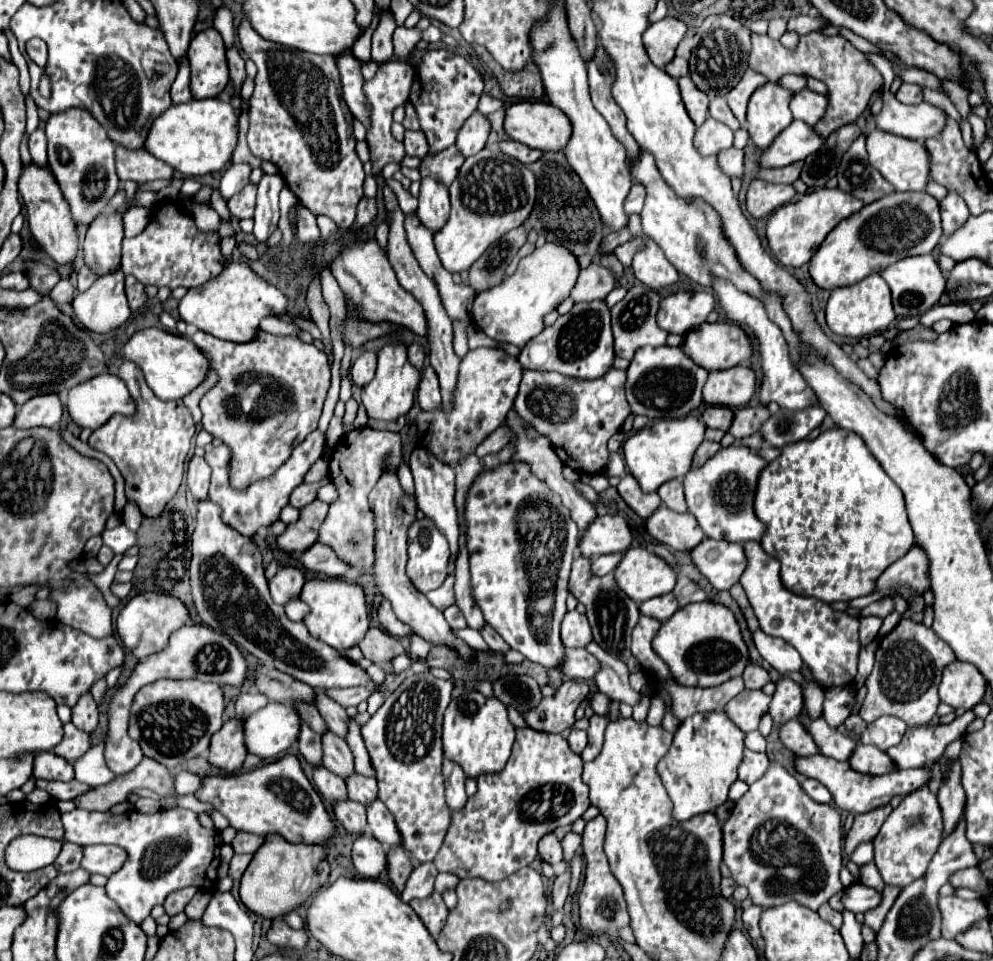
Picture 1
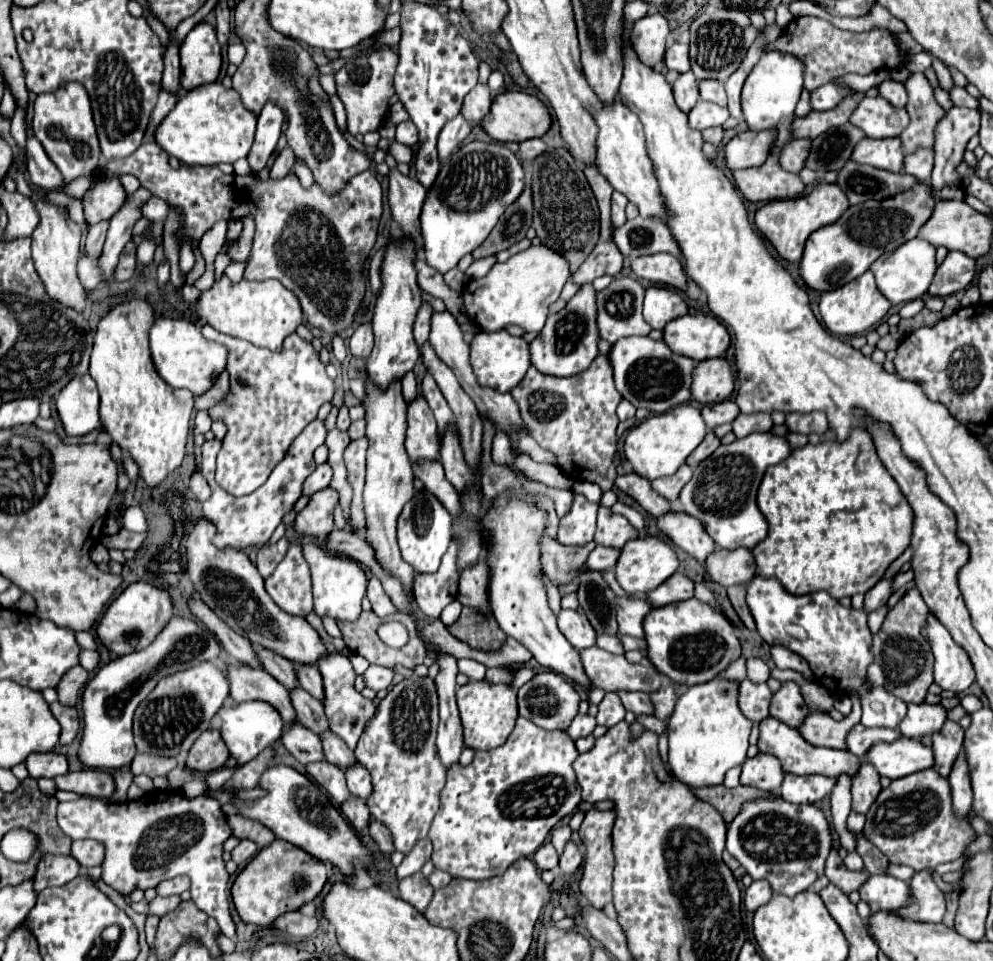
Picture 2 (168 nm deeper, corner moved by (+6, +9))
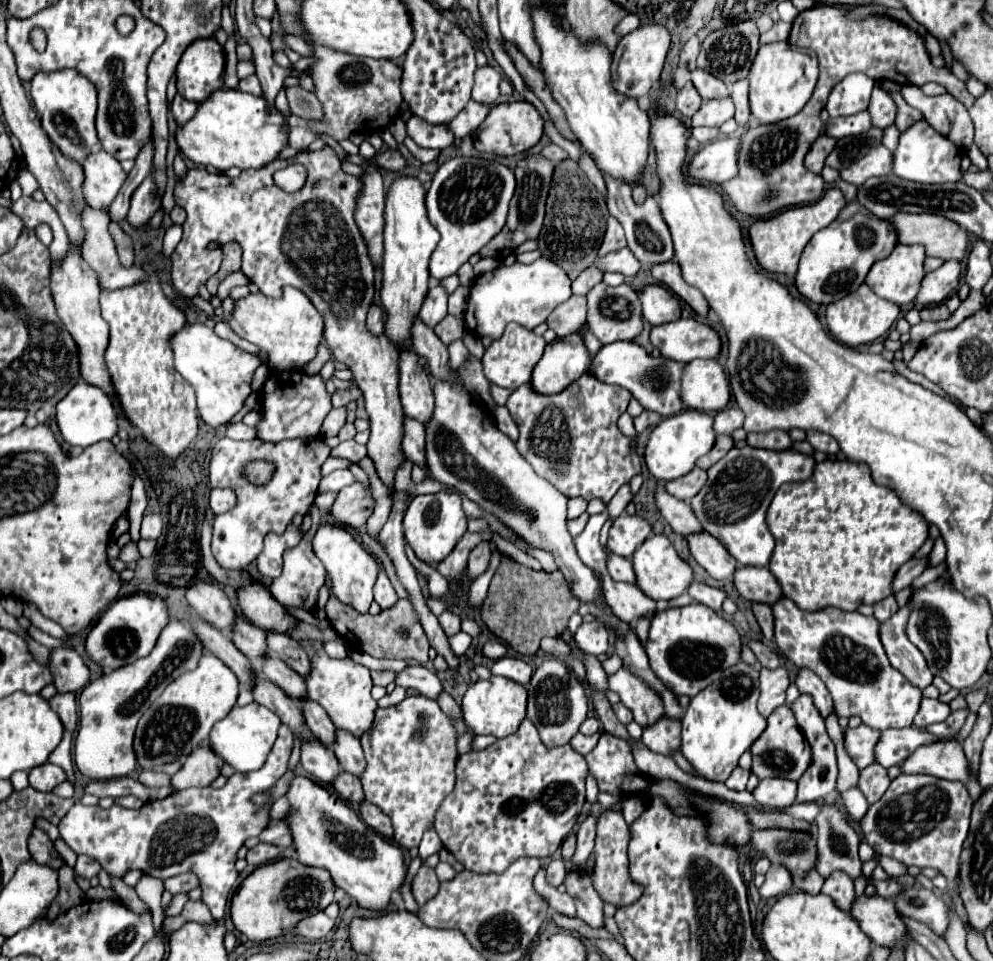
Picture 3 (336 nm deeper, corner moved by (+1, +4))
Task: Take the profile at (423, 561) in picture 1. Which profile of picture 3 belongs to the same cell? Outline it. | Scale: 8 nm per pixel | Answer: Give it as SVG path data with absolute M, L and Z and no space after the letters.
M439 491L433 495L417 495L407 509L403 529L407 535L407 543L419 559L423 559L429 565L441 563L467 531L467 517L461 507L461 497L457 493L447 491Z

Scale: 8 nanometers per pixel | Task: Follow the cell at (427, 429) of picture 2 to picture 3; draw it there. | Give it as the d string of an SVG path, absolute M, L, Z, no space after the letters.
M411 349L399 351L399 393L405 415L427 423L433 411L433 389L425 369L419 365L419 355Z

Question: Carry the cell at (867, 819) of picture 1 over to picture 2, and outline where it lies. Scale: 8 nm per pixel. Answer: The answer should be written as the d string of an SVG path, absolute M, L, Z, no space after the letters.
M862 762L862 770L858 778L852 778L852 810L858 814L866 814L874 800L880 794L880 776L874 766L866 766Z

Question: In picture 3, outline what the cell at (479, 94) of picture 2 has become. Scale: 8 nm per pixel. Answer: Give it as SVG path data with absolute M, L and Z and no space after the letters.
M485 65L477 67L475 71L475 85L473 85L473 99L479 99L479 103L495 103L499 97L499 81L501 75L495 67Z

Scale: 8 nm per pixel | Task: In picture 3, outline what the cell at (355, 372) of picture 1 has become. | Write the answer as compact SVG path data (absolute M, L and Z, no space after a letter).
M371 303L369 315L367 315L367 329L371 333L383 333L383 307L377 303Z

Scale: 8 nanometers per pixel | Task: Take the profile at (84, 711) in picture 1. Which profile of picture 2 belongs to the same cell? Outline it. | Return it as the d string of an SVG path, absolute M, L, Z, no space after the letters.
M80 664L74 666L74 670L68 670L66 678L62 678L62 682L56 688L60 704L76 708L78 702L80 702L80 694L84 690L86 682L88 682L88 672Z

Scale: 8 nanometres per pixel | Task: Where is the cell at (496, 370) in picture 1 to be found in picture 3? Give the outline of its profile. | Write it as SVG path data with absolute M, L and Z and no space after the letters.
M509 323L505 333L491 343L491 347L485 351L483 355L483 369L485 369L485 377L505 389L517 389L525 383L529 383L531 379L531 371L537 365L537 361L543 355L545 349L545 339L535 335L533 331L527 331L525 327L521 327L519 323Z

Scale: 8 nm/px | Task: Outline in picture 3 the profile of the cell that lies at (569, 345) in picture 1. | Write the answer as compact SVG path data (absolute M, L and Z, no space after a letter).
M579 333L567 335L565 339L555 339L545 347L545 353L535 365L529 383L541 395L559 393L571 381L587 373L589 361L591 355L585 349Z

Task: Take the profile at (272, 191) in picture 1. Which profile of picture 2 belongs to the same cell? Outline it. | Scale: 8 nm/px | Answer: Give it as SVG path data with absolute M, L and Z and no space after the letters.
M266 104L260 118L258 118L258 128L256 128L256 138L252 144L252 150L248 154L248 162L254 172L260 172L266 168L270 154L276 148L276 142L282 132L282 122L284 114L278 110L274 104Z

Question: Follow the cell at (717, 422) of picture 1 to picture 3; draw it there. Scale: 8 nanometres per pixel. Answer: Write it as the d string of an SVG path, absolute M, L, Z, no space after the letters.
M737 407L723 409L715 415L715 431L717 433L733 433L735 429L739 429L743 425L743 419L745 419L745 415Z

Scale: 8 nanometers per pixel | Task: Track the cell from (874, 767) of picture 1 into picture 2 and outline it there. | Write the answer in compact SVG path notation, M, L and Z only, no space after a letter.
M898 738L896 742L878 742L862 758L862 762L872 764L880 776L890 780L926 770L932 766L932 760L934 756L930 748L908 738Z

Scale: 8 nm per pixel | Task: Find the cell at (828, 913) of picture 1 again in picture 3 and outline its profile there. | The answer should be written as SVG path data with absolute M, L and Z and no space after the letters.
M835 871L825 879L825 885L823 885L821 893L833 897L833 901L839 909L849 911L851 909L851 899L855 899L853 879L845 871Z

